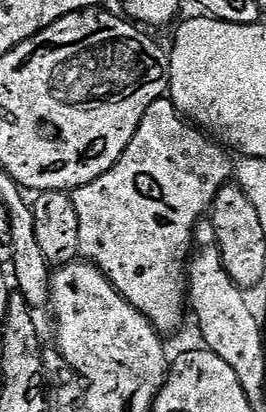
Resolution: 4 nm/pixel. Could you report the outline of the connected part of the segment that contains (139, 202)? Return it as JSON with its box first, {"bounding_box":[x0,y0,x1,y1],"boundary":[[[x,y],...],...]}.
{"bounding_box":[72,98,232,333],"boundary":[[[163,98],[152,102],[124,154],[114,163],[112,170],[108,170],[100,178],[96,178],[88,186],[75,188],[72,199],[76,206],[76,218],[80,222],[80,256],[83,261],[97,266],[100,271],[109,278],[112,286],[125,298],[129,304],[134,306],[140,314],[150,320],[150,325],[157,328],[159,333],[174,332],[182,324],[182,315],[188,312],[188,257],[192,252],[194,242],[194,228],[199,220],[207,215],[208,209],[213,205],[216,194],[222,185],[227,183],[232,176],[232,160],[227,149],[221,143],[215,142],[207,133],[199,130],[193,123],[187,122],[182,113],[175,108],[172,101]]]}

